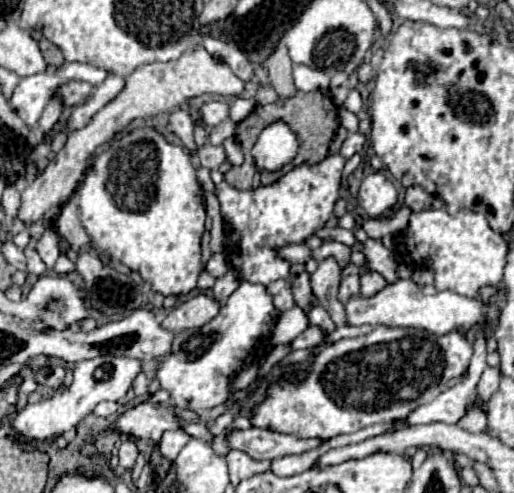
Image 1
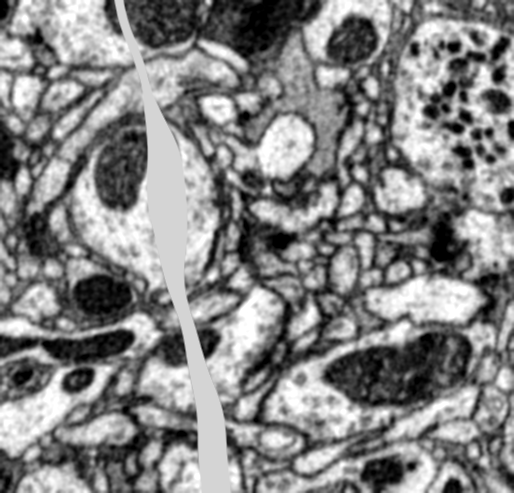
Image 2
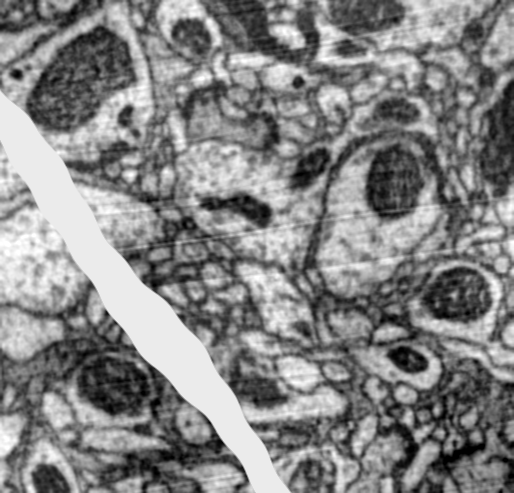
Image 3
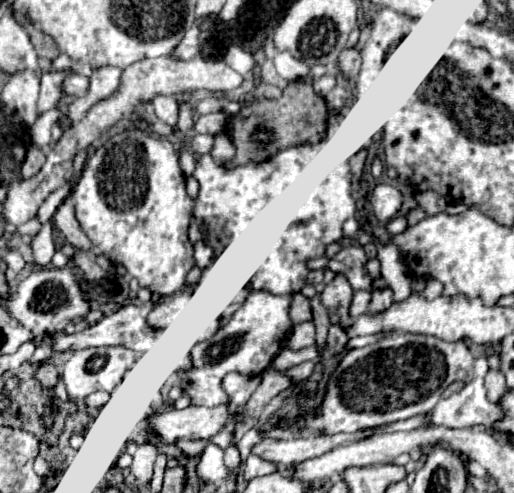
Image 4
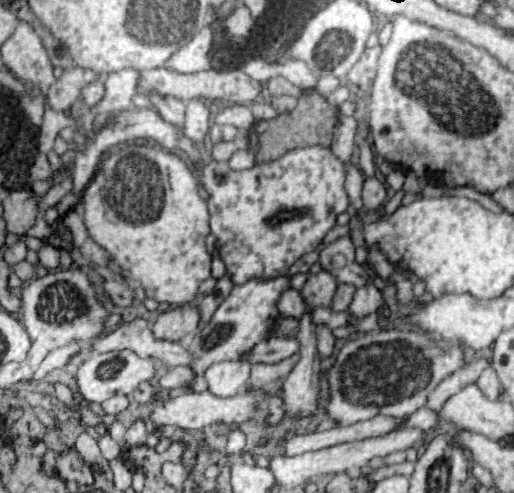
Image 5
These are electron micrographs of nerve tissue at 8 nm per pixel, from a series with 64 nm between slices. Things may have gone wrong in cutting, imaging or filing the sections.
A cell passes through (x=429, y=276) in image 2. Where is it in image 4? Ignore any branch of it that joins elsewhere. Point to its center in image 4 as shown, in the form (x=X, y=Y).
(x=454, y=319)

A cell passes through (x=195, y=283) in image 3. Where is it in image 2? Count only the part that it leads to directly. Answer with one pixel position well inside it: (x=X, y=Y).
(x=374, y=277)

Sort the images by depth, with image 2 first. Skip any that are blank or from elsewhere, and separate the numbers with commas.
2, 1, 4, 5, 3

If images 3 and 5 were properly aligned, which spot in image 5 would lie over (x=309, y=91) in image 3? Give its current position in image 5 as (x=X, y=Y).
(x=219, y=103)

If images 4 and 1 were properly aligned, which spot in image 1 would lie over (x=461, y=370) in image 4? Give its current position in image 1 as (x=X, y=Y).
(x=456, y=366)

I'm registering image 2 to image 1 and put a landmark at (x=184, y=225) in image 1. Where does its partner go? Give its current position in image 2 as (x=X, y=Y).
(x=202, y=221)

